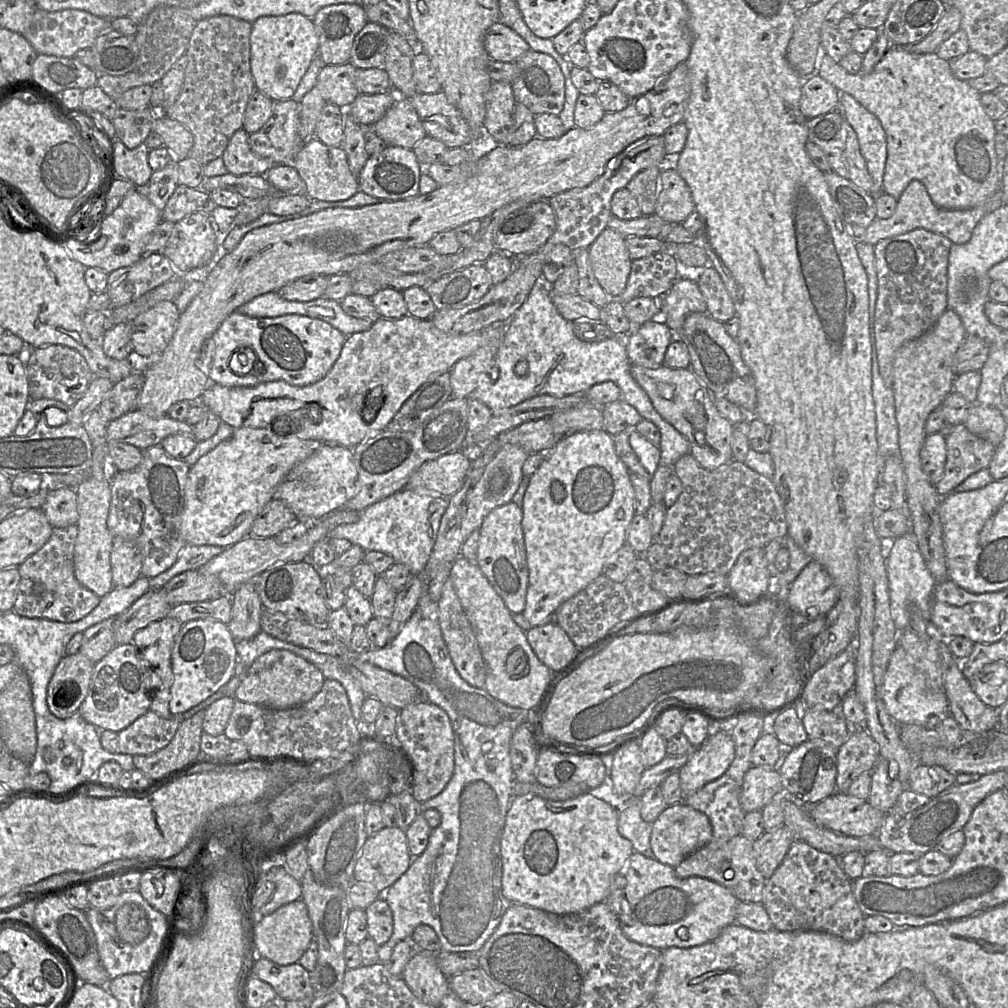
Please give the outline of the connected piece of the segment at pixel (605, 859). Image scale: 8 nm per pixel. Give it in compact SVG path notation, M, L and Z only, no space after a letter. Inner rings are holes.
M584 792L567 800L548 800L537 795L514 796L506 815L506 824L501 837L502 893L512 904L531 906L555 914L577 913L604 902L610 892L615 876L620 873L635 852L632 843L618 831L619 811L604 799Z

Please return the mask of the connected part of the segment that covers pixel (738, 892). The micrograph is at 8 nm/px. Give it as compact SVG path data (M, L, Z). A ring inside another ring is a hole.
M737 835L726 841L711 840L694 851L675 867L680 878L698 876L714 881L728 890L743 902L762 903L766 879L759 871L753 852L753 841L743 835Z

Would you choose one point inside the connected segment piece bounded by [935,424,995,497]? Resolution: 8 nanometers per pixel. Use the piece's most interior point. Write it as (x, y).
(967, 453)

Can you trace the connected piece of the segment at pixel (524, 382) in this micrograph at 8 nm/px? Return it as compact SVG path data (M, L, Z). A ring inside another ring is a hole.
M543 279L535 283L527 299L507 322L495 362L499 370L497 379L492 381L489 374L480 374L477 388L470 396L488 406L493 413L538 395L564 397L586 393L595 384L612 381L620 388L621 399L633 406L643 419L658 427L661 434L658 445L660 465L673 468L683 455L690 453L689 441L657 412L647 393L633 378L625 340L619 336L598 342L578 339L573 333L572 322L563 318L554 306L551 286ZM520 360L528 363L528 373L523 377L517 376L514 371Z

